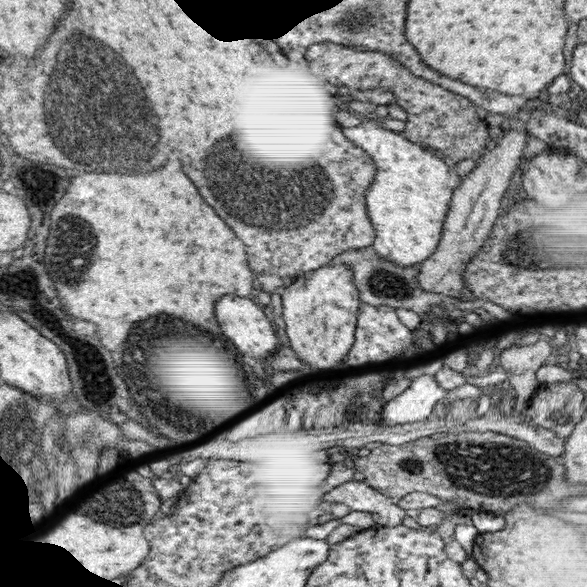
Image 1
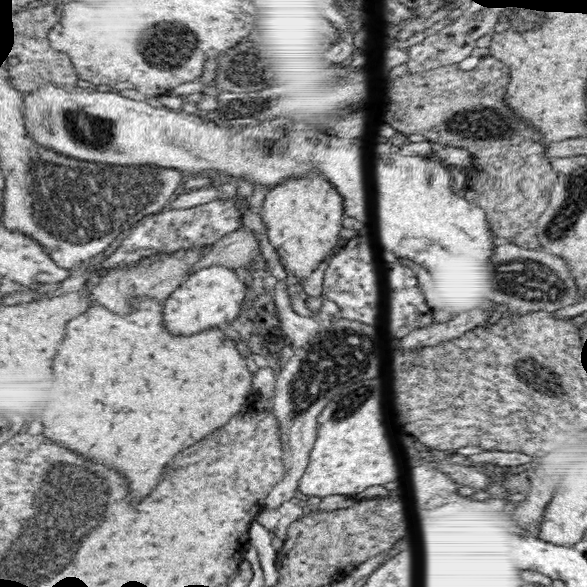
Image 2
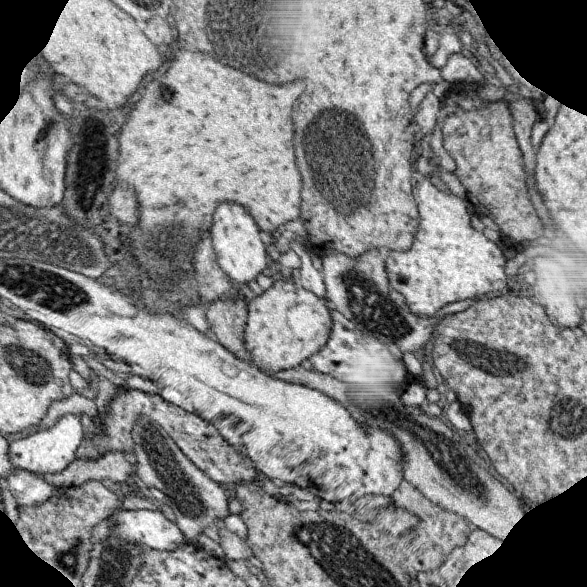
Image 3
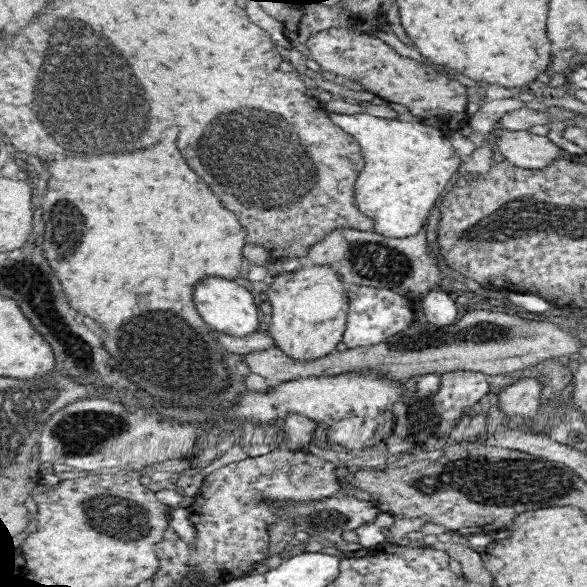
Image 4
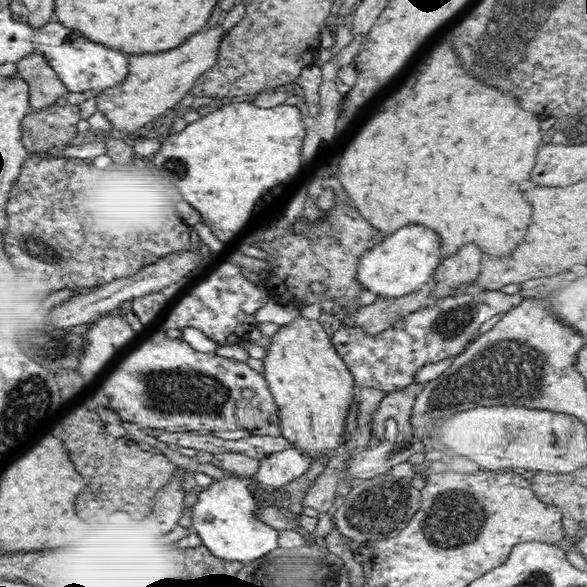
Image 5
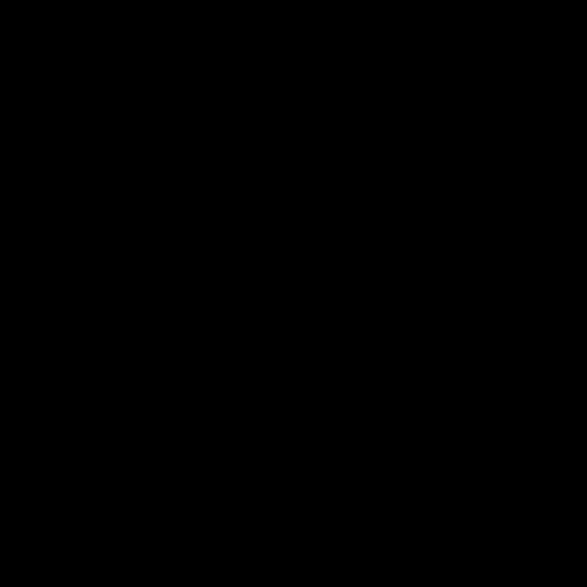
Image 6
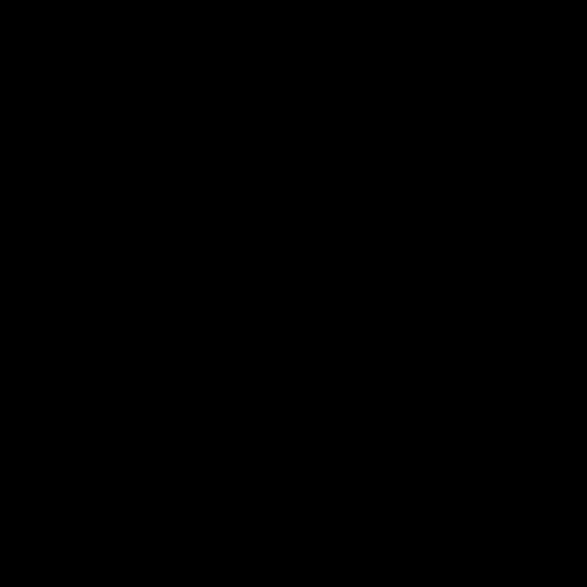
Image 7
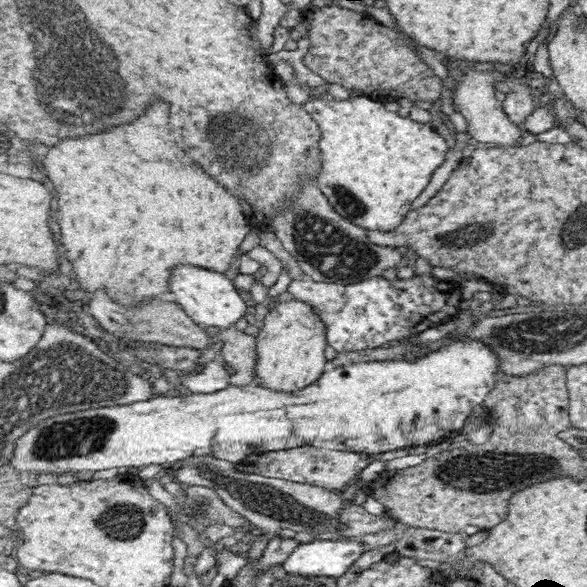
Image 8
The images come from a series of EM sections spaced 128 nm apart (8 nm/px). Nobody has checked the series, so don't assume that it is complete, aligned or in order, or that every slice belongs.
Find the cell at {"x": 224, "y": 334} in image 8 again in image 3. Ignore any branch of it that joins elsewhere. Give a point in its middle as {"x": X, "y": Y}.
{"x": 228, "y": 321}

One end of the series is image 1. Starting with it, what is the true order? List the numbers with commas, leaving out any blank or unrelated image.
1, 4, 3, 8, 2, 5

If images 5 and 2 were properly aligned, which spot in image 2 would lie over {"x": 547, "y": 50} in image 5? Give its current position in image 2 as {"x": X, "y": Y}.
{"x": 22, "y": 505}

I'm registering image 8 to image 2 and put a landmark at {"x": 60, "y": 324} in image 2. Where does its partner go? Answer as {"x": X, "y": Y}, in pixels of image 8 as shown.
{"x": 58, "y": 254}

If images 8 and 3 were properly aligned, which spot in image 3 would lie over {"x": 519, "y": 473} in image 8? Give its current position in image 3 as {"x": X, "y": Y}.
{"x": 368, "y": 580}

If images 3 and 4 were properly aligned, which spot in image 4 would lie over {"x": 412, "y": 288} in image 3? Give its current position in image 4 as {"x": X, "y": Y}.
{"x": 378, "y": 210}

